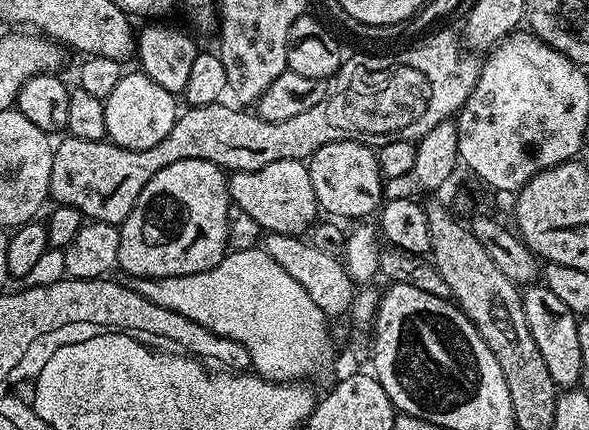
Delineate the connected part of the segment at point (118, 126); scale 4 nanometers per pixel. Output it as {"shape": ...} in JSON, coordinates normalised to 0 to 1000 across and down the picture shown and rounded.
{"shape":[[[226,163],[226,174],[205,172],[200,198],[194,198],[187,226],[177,233],[180,263],[180,316],[199,342],[212,342],[222,351],[255,347],[255,337],[268,337],[289,300],[295,300],[302,247],[301,223],[294,214],[275,207],[268,188],[261,188],[243,165]]]}

